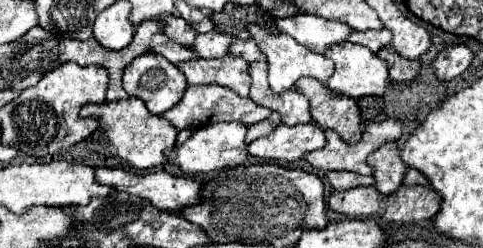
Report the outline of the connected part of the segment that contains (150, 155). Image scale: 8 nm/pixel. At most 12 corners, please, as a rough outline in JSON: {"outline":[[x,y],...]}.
{"outline":[[128,97],[84,105],[92,139],[130,165],[166,163],[178,131]]}

